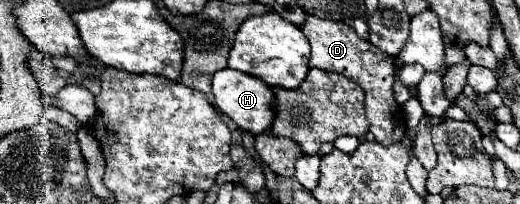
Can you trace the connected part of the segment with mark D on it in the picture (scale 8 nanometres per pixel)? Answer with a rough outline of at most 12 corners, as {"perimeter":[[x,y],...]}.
{"perimeter":[[309,16],[311,68],[365,92],[383,146],[405,136],[393,60],[341,22]]}

